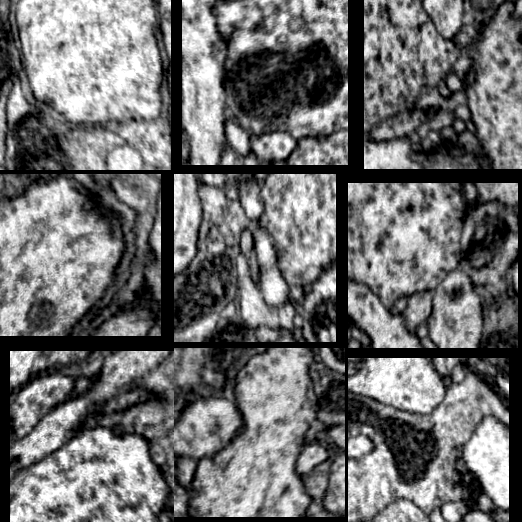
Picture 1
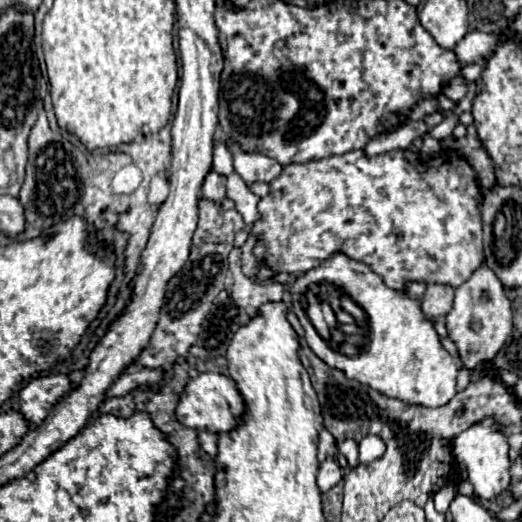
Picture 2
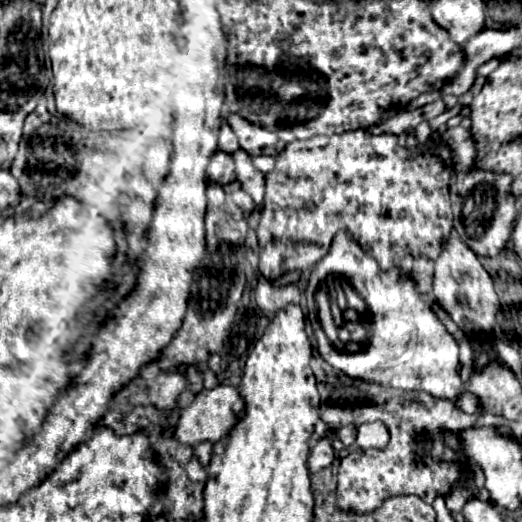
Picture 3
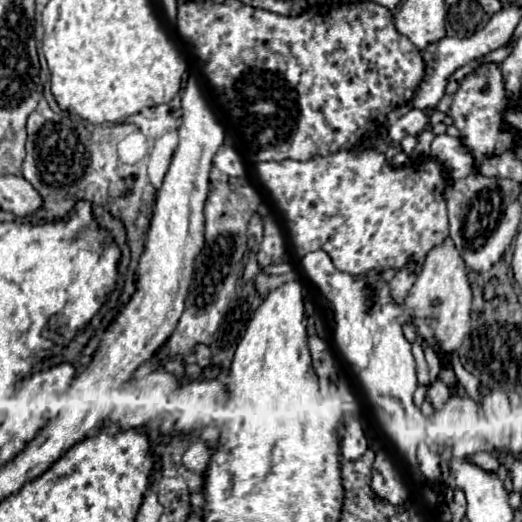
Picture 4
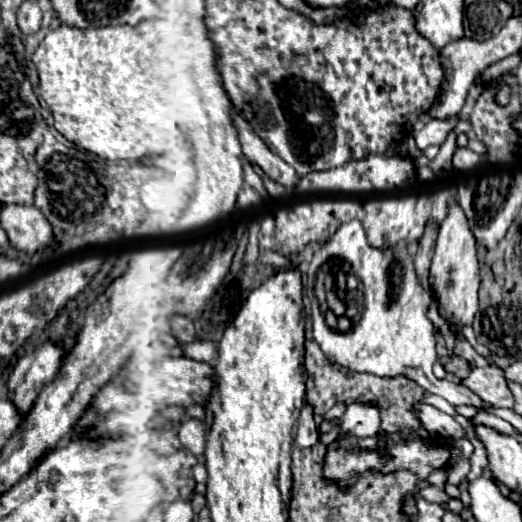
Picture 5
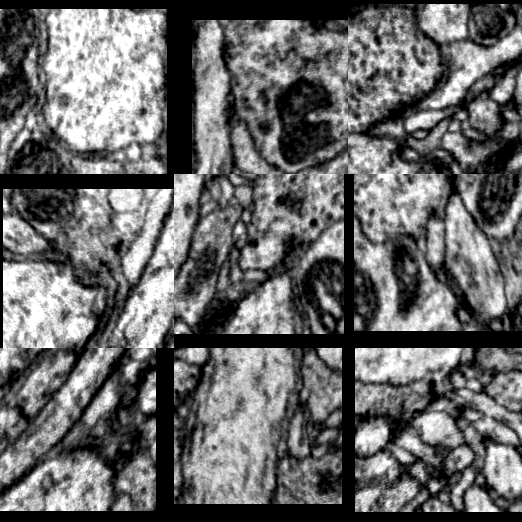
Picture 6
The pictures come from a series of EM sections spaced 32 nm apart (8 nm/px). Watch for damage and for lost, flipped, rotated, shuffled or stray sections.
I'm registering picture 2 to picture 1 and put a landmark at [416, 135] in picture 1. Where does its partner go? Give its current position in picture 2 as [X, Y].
[411, 146]

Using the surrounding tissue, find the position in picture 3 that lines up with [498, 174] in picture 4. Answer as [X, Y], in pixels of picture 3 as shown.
[498, 167]

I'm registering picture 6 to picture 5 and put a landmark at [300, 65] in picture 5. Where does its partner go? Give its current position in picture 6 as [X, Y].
[309, 70]

